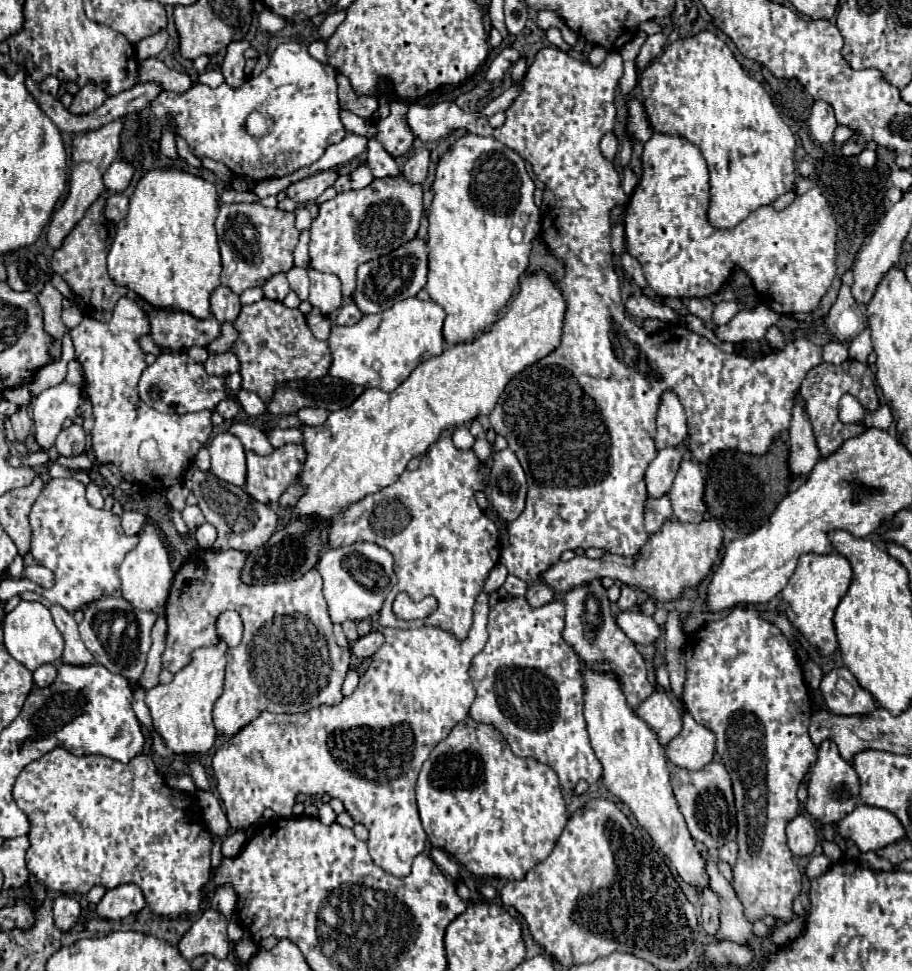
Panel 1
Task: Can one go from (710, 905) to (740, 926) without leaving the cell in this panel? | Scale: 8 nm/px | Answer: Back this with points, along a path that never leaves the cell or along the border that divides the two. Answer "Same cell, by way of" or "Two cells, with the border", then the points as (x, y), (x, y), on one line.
Two cells, with the border (709, 887), (718, 895), (721, 904), (718, 937)

